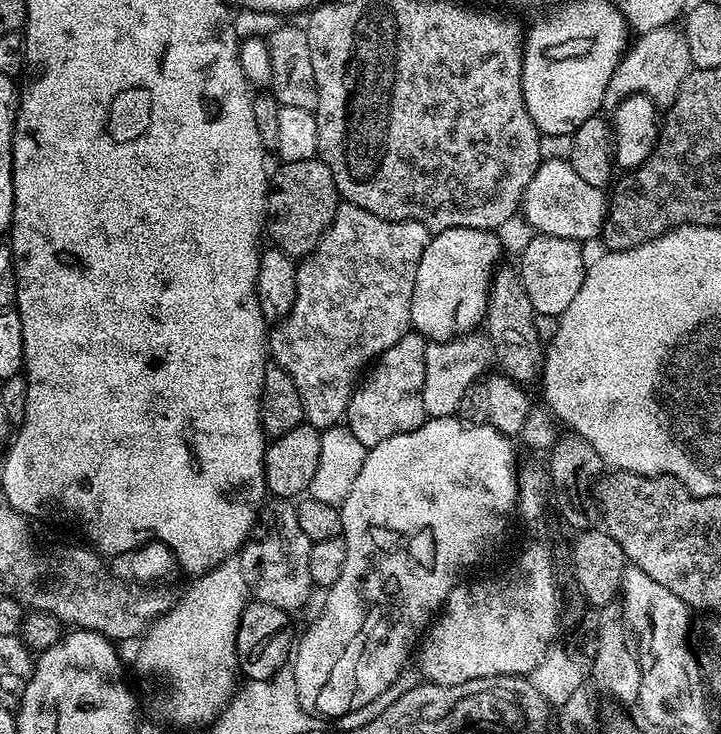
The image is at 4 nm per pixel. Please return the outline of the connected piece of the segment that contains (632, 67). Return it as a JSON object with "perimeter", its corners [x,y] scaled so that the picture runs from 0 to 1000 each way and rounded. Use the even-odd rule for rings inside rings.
{"perimeter":[[[928,35],[886,45],[860,78],[860,89],[840,117],[839,138],[859,139],[877,127],[888,127],[908,139],[931,139],[960,91],[954,59],[942,37]]]}

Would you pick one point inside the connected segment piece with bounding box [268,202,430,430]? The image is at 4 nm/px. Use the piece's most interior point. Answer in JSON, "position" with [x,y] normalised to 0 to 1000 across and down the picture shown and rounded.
{"position":[491,395]}

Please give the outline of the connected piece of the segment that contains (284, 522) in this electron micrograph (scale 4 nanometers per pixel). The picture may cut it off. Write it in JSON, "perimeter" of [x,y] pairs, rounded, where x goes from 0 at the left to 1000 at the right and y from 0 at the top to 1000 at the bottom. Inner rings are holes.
{"perimeter":[[[377,678],[370,683],[373,714],[368,717],[366,726],[351,729],[344,740],[333,748],[330,762],[336,771],[336,787],[341,787],[345,808],[354,816],[369,820],[374,826],[386,826],[401,837],[409,835],[409,828],[416,828],[436,808],[436,797],[430,787],[430,749],[433,737],[424,733],[419,717],[413,711],[409,685],[399,678]]]}

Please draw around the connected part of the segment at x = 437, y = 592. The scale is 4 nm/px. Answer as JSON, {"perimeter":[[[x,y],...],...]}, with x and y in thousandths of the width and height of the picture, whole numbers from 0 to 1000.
{"perimeter":[[[631,565],[589,571],[585,580],[552,591],[546,597],[535,597],[535,602],[524,602],[524,608],[510,612],[510,623],[508,629],[502,629],[497,651],[491,651],[491,662],[485,662],[485,673],[480,673],[476,687],[470,688],[477,718],[476,733],[480,738],[480,767],[474,771],[474,783],[469,786],[469,793],[463,793],[463,798],[454,802],[451,812],[455,813],[449,817],[449,830],[445,831],[444,841],[423,858],[417,872],[415,868],[408,883],[408,898],[402,905],[408,921],[406,932],[412,937],[419,967],[437,978],[465,978],[483,969],[495,967],[497,963],[506,962],[508,956],[517,955],[530,940],[535,940],[535,935],[541,935],[541,929],[558,920],[562,914],[560,903],[566,899],[566,881],[578,876],[577,860],[581,856],[592,857],[616,827],[616,816],[639,789],[638,772],[642,771],[644,763],[669,762],[671,751],[698,728],[699,718],[705,714],[705,702],[717,696],[721,662],[716,616],[710,612],[712,601],[675,575],[642,578],[632,571]]]}

